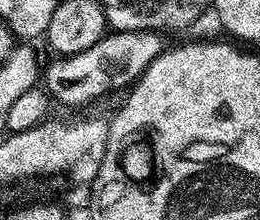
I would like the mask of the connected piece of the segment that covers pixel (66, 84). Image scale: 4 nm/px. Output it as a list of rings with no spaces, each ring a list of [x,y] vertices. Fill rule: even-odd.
[[[157,30],[106,31],[99,42],[95,42],[95,46],[87,46],[87,50],[74,56],[53,58],[43,72],[44,87],[50,97],[61,104],[89,102],[109,90],[128,87],[156,56],[166,51],[167,44],[161,41],[161,36],[162,33]]]

